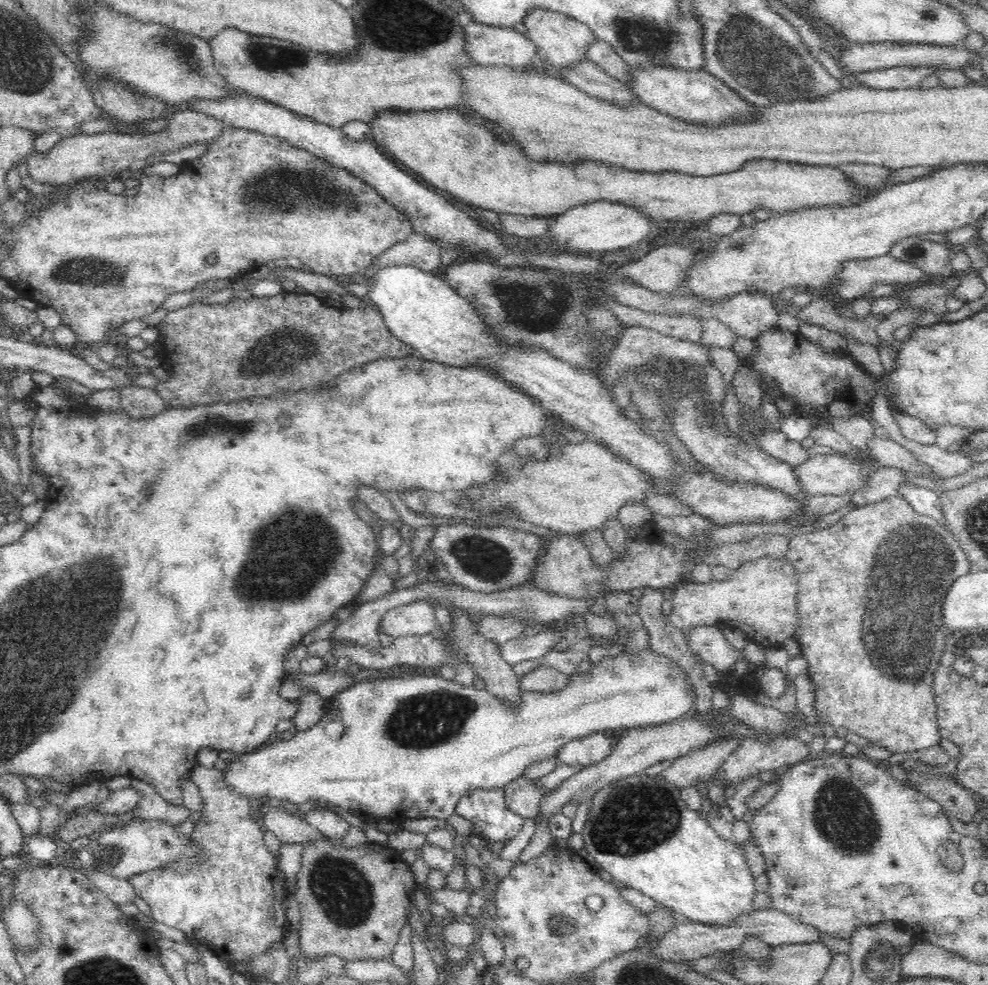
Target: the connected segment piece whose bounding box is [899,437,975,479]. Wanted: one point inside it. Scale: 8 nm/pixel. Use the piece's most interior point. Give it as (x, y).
(944, 463)

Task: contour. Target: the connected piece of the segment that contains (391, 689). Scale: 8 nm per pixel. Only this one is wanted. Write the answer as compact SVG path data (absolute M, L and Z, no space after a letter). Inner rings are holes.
M650 648L640 650L640 652L628 652L615 657L605 656L599 663L593 664L592 668L583 675L570 675L568 686L556 692L526 692L520 690L519 704L507 706L497 696L494 696L486 689L476 689L473 686L462 686L455 680L449 681L436 673L404 673L403 675L392 675L391 677L376 677L375 679L364 679L350 685L346 690L330 697L326 700L323 720L316 722L312 728L297 732L289 740L278 740L269 746L260 747L251 753L239 753L228 761L228 770L224 772L225 783L228 788L235 790L236 794L241 794L255 804L255 807L263 809L267 807L267 798L276 798L280 802L291 802L292 804L304 804L304 802L315 802L318 804L329 805L337 811L346 810L353 815L357 815L362 821L374 820L374 818L384 818L392 824L401 825L406 819L412 818L437 818L447 819L455 813L456 804L462 796L466 796L470 790L477 788L505 788L506 784L523 776L524 771L529 765L540 762L544 758L552 758L558 749L571 740L588 736L589 734L613 730L618 732L624 729L638 728L640 726L658 725L683 718L694 710L696 695L694 686L689 682L690 678L670 657L658 654ZM328 722L342 722L342 735L340 738L332 739L328 734Z

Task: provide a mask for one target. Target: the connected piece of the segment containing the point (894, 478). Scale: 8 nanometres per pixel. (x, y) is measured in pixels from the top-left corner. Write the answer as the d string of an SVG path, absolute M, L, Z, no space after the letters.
M880 466L870 476L871 480L862 491L852 496L856 507L878 503L899 494L901 485L907 480L906 475L899 468Z

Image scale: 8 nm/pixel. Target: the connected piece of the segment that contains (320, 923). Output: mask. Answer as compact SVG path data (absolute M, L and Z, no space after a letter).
M327 838L314 841L308 841L306 844L306 850L304 850L304 856L302 856L302 866L298 870L296 876L296 884L294 897L299 902L299 909L301 910L301 921L299 926L299 946L300 952L303 956L310 958L310 961L316 961L317 958L322 958L326 954L334 954L341 956L342 959L348 963L358 960L390 960L394 953L394 946L400 938L400 932L406 924L406 916L408 916L408 908L412 906L412 899L414 891L418 887L418 884L414 880L413 872L404 861L402 861L401 853L387 846L386 844L381 845L380 843L366 842L360 847L338 847L336 841L339 839Z

